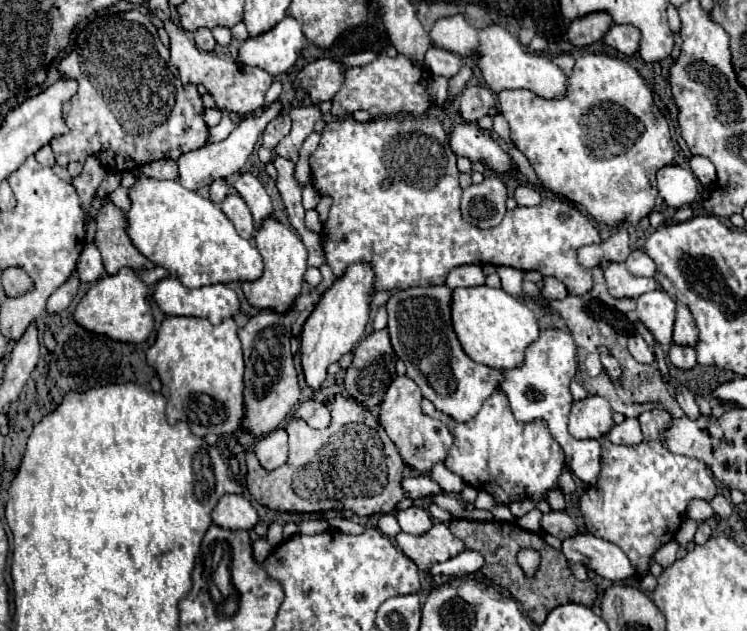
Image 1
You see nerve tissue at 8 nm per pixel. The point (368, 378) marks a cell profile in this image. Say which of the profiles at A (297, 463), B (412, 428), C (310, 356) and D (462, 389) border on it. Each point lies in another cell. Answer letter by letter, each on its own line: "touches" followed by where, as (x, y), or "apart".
A: touches (361, 405)
B: touches (386, 391)
C: touches (356, 344)
D: touches (391, 343)

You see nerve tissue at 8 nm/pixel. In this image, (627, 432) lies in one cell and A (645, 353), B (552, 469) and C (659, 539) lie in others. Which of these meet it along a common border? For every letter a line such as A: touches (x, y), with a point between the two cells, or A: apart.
A: apart
B: apart
C: touches (628, 445)

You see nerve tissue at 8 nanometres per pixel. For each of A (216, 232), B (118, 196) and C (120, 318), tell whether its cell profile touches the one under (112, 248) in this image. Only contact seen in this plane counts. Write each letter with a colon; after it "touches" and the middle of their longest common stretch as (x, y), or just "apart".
A: touches (134, 244)
B: touches (115, 205)
C: touches (121, 269)

